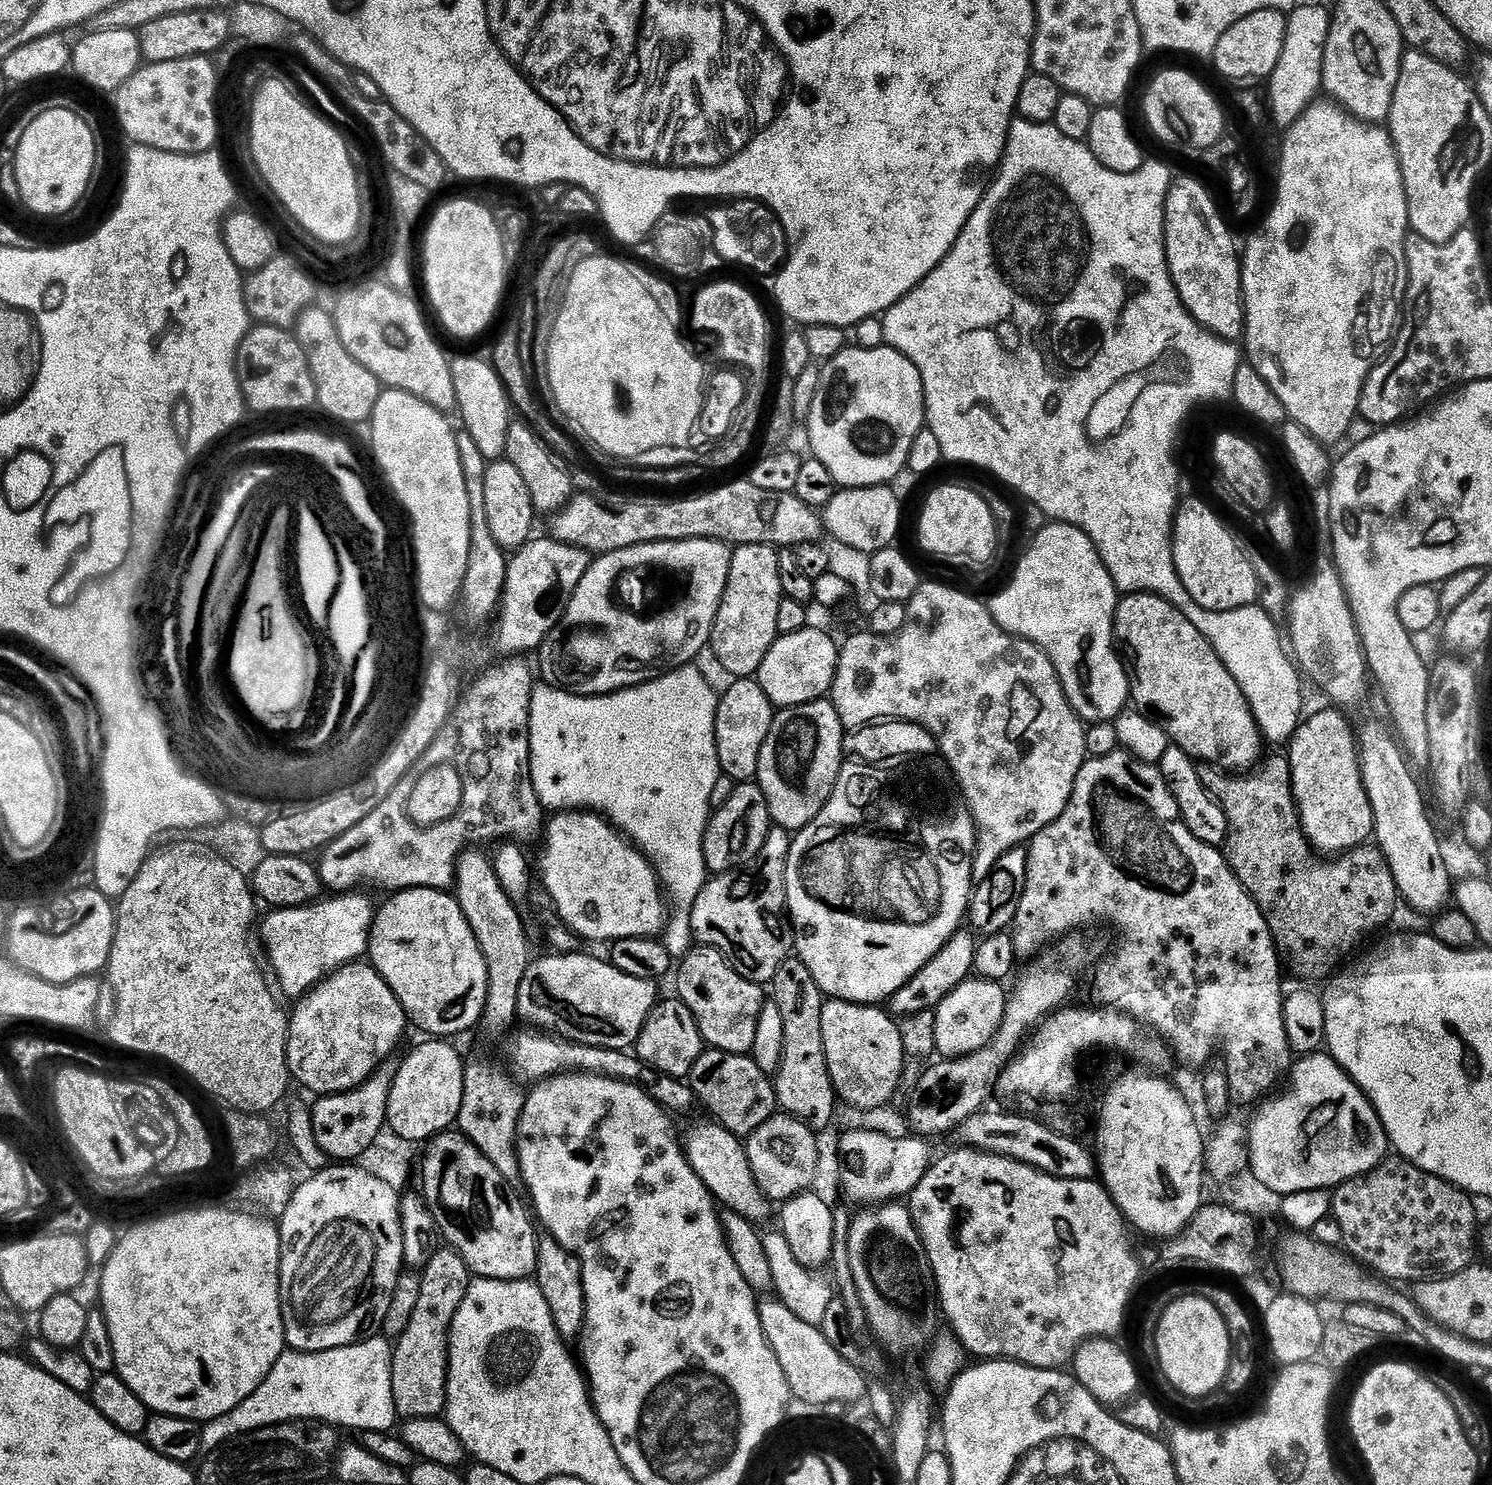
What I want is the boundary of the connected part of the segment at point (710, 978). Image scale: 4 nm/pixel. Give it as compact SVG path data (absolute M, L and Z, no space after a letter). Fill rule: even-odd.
M709 944L693 947L679 961L675 976L675 995L688 1007L690 1014L694 1014L705 1045L717 1052L739 1056L751 1053L754 1034L758 1030L758 1018L766 1003L765 989L742 978L732 961Z

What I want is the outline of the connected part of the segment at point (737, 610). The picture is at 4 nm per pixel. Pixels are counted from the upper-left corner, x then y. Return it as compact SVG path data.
M741 544L732 553L732 561L730 562L730 574L728 575L728 581L726 582L726 590L724 591L724 597L720 603L720 609L718 610L718 618L716 619L716 625L712 631L712 638L710 641L710 652L716 655L716 660L729 672L729 677L732 678L752 678L757 675L762 666L762 662L766 658L766 654L770 650L770 646L776 641L776 637L780 635L778 630L778 610L782 606L782 602L785 600L785 595L782 588L782 578L779 574L779 554L777 549L773 548L770 544Z

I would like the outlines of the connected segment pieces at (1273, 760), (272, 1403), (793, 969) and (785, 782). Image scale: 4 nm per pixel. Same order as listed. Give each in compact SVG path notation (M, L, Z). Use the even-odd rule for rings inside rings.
M1287 755L1267 756L1259 761L1260 772L1252 770L1247 774L1237 775L1240 776L1237 780L1220 780L1216 785L1211 785L1212 795L1220 801L1228 818L1226 859L1232 872L1255 898L1256 905L1263 910L1277 949L1285 957L1294 958L1298 971L1305 972L1308 976L1328 978L1341 967L1340 959L1347 952L1354 951L1356 943L1367 932L1391 922L1392 915L1396 912L1396 900L1398 904L1394 874L1390 870L1388 859L1376 846L1351 849L1341 858L1335 859L1338 861L1334 864L1327 864L1324 861L1327 859L1317 855L1304 836L1300 816L1296 813L1296 799L1292 797L1292 771Z
M364 1338L350 1346L321 1352L286 1350L263 1382L230 1414L203 1425L201 1453L218 1450L228 1440L250 1434L259 1428L293 1422L319 1422L337 1429L356 1428L361 1432L386 1432L398 1424L392 1389L391 1343L377 1338Z
M799 958L785 960L770 984L776 987L774 1002L782 1010L786 1026L782 1062L779 1072L774 1076L779 1107L809 1128L821 1130L831 1122L838 1105L836 1088L828 1069L826 1046L822 1040L822 1006L826 997L814 980L814 974Z
M831 699L815 700L797 708L782 708L773 715L772 729L762 746L756 780L766 794L775 827L786 828L789 833L795 834L818 818L836 789L840 769L846 763L845 739L845 726L838 718L838 710L832 705Z

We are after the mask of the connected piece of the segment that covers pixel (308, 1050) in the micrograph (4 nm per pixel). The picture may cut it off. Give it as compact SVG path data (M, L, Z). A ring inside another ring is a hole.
M364 962L348 964L318 984L299 1001L296 1013L288 1022L288 1070L293 1081L305 1084L315 1094L351 1092L375 1074L377 1068L389 1059L396 1043L404 1036L406 1017L404 1008L390 990L388 983L375 968Z

